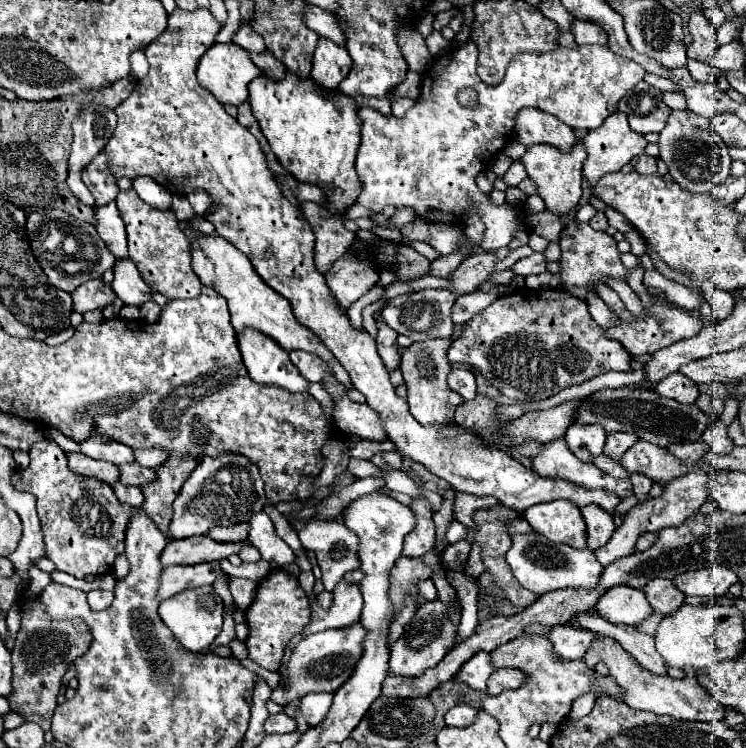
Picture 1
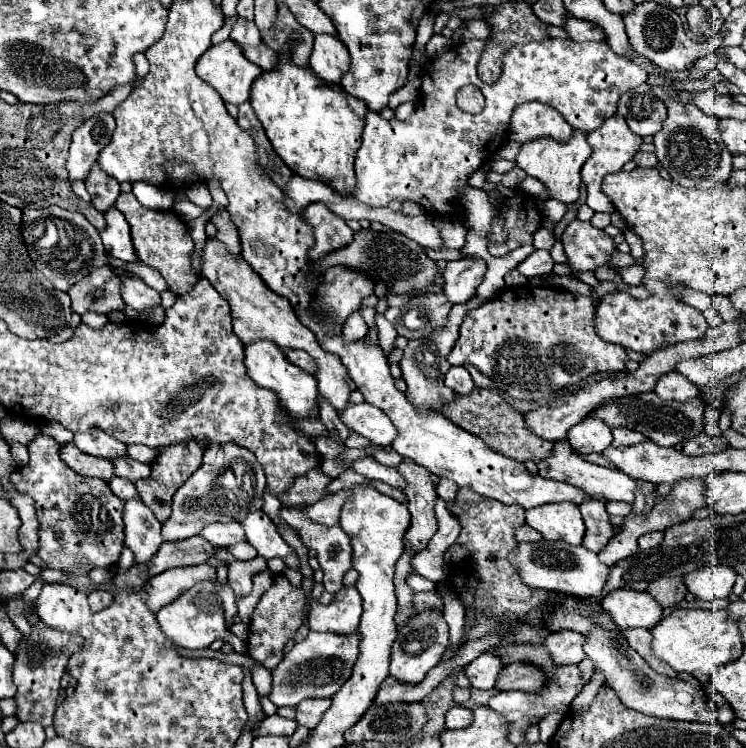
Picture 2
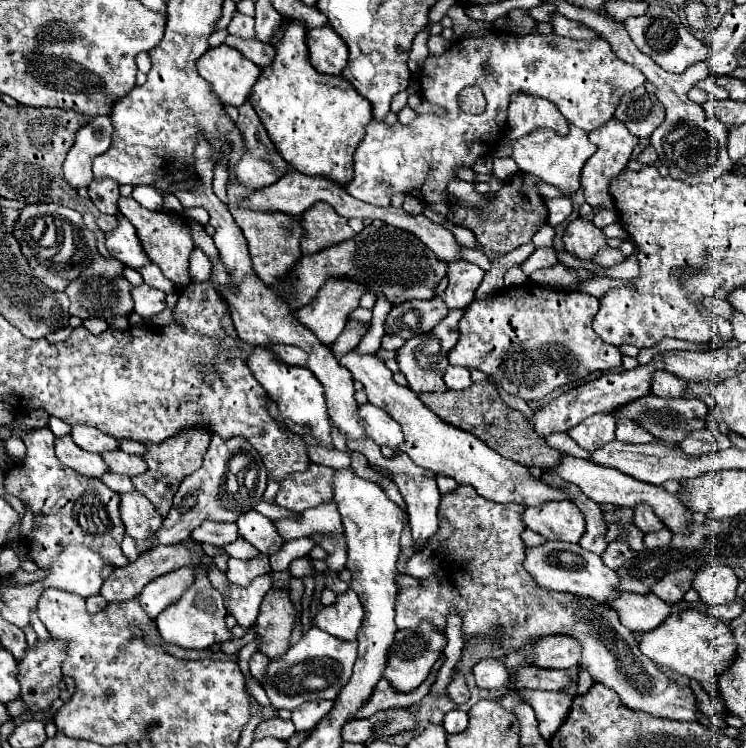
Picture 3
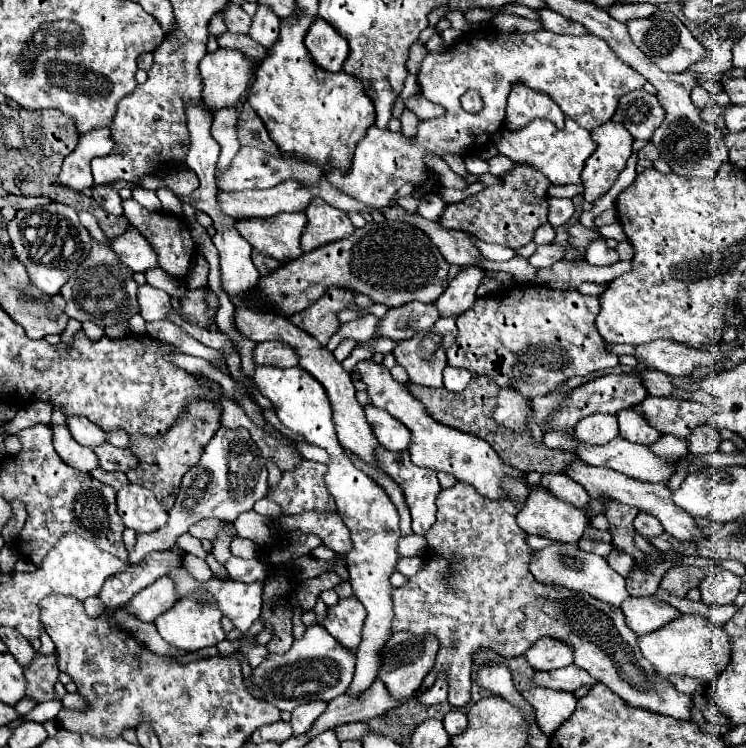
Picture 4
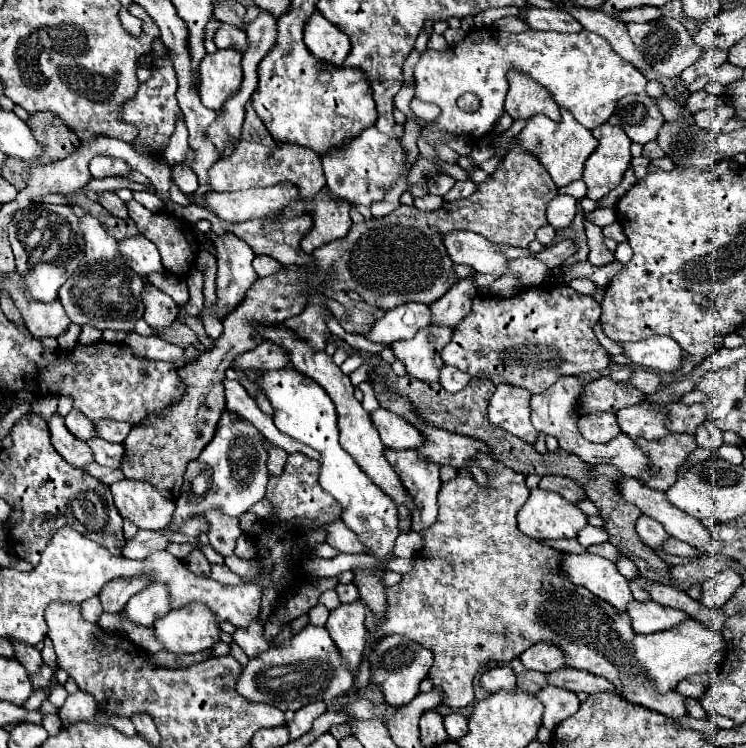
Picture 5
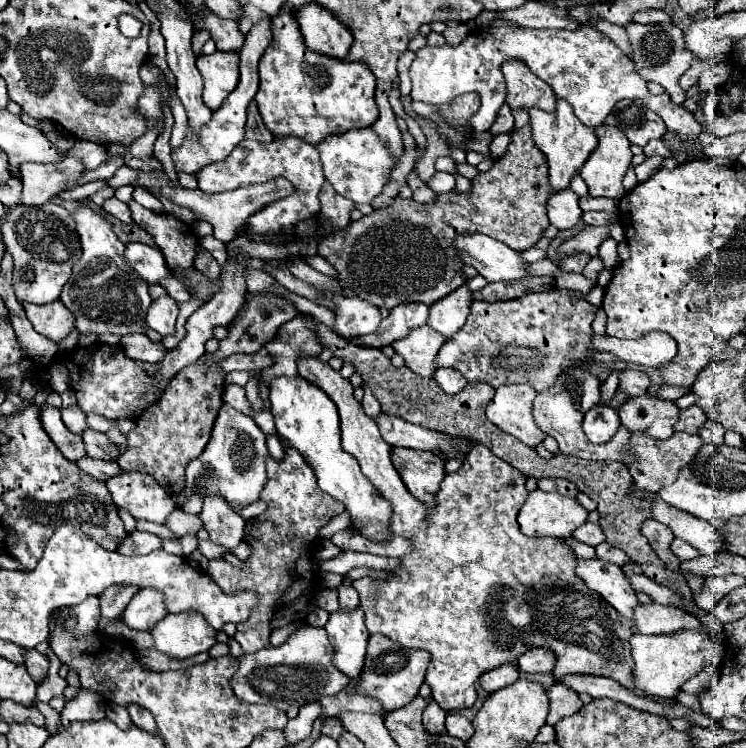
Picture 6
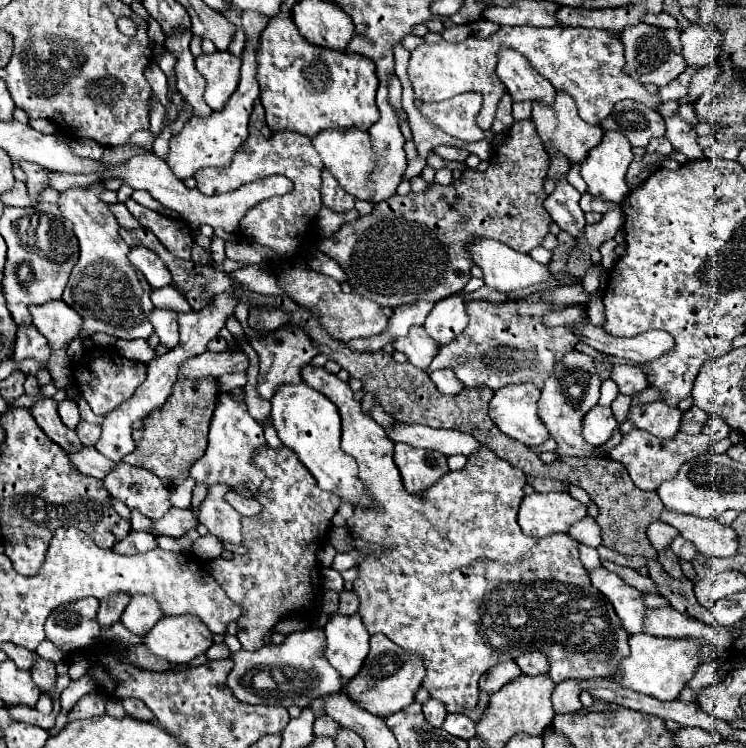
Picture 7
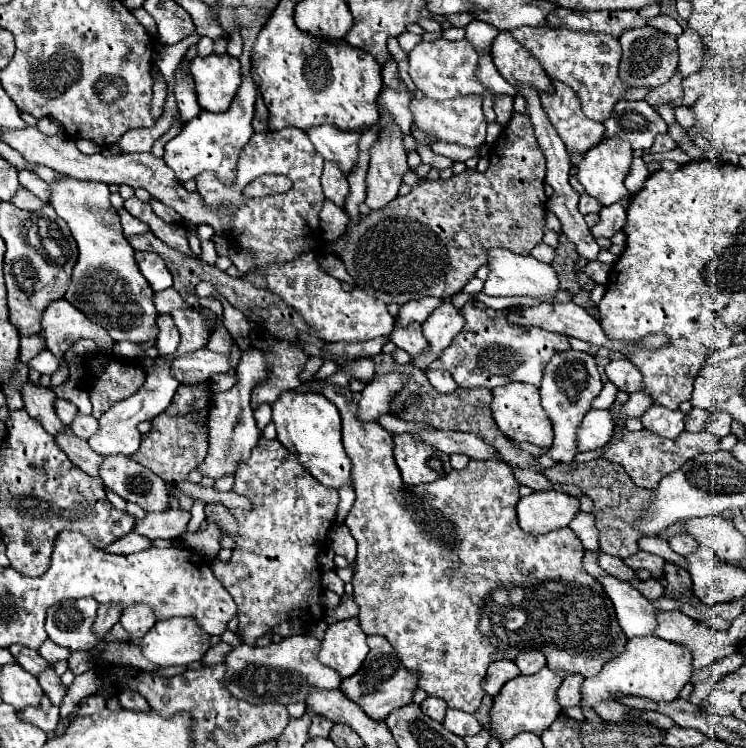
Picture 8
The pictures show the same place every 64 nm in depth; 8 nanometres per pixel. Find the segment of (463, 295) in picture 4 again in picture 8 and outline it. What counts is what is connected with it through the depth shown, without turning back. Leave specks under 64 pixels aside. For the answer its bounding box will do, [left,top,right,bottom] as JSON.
[410,300,464,370]

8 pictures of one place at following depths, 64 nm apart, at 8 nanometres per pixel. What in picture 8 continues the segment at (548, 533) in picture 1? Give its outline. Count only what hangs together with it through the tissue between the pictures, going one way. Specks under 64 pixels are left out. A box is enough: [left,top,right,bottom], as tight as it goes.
[518,492,580,534]

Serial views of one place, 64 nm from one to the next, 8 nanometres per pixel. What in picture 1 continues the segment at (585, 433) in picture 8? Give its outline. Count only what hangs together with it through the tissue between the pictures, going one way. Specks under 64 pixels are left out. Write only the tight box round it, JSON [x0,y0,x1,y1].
[564,424,606,462]

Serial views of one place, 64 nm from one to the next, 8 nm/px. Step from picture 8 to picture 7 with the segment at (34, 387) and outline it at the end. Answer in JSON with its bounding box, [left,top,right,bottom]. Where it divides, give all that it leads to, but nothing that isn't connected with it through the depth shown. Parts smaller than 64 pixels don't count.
[30,396,82,452]

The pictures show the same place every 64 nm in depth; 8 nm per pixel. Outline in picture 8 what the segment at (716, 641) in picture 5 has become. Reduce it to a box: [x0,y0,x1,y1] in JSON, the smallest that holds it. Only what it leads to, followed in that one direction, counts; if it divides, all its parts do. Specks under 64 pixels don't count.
[582,636,692,708]

